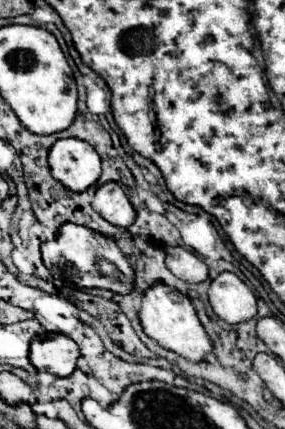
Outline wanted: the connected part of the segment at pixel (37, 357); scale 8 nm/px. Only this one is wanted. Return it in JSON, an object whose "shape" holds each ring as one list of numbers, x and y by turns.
{"shape":[[53,334,51,338,33,338,29,360,37,370,51,372,55,376,71,376,79,358,79,346,65,334]]}

